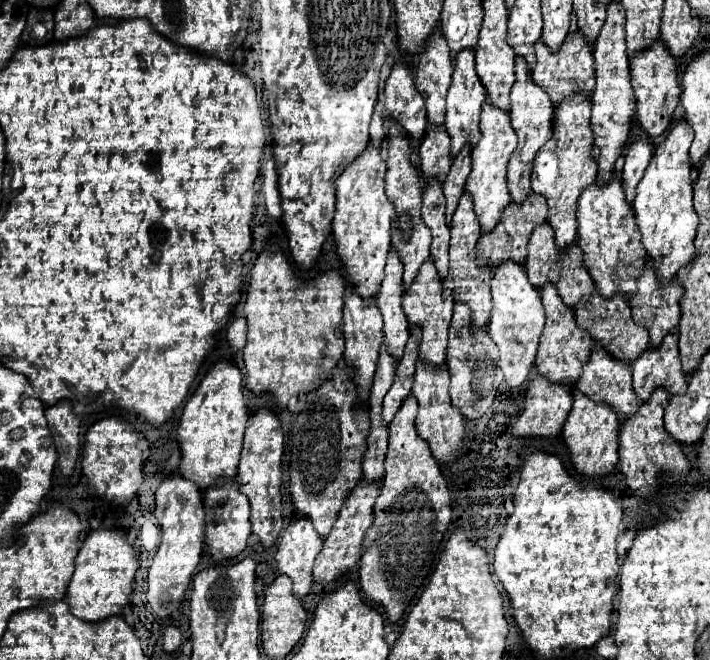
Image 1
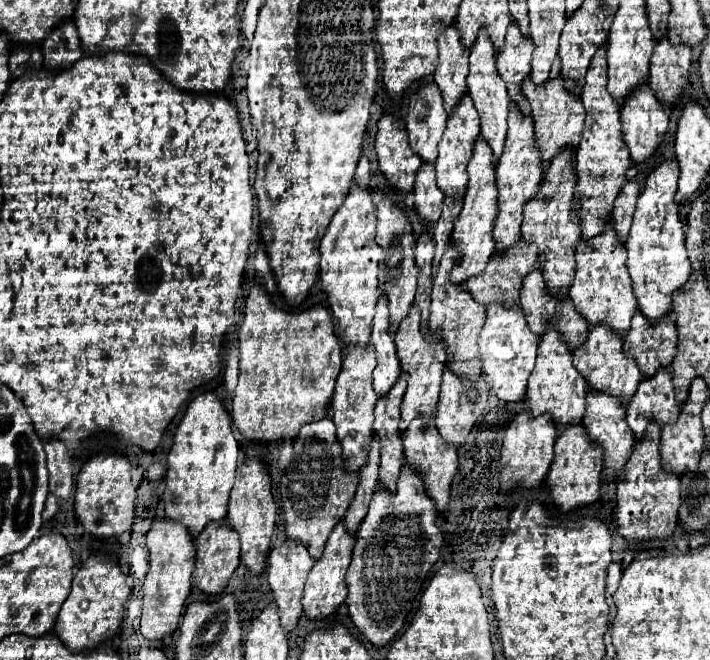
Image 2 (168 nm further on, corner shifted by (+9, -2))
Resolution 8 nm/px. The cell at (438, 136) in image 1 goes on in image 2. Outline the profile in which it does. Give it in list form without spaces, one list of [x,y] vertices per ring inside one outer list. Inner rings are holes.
[[[421,163],[421,169],[415,175],[415,209],[423,217],[425,225],[433,225],[441,215],[443,197],[437,189],[433,163]]]

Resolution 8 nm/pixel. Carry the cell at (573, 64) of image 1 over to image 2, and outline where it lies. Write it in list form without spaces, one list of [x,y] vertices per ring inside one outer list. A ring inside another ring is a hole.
[[[531,75],[525,77],[523,81],[523,95],[529,99],[531,103],[531,111],[535,117],[535,127],[537,127],[537,147],[541,149],[541,161],[543,161],[543,171],[547,169],[551,157],[563,147],[577,147],[577,143],[581,141],[581,133],[583,133],[583,125],[585,125],[585,109],[581,103],[581,97],[571,93],[565,87],[565,81],[561,75],[557,75],[555,79],[549,79],[541,85],[533,83]]]

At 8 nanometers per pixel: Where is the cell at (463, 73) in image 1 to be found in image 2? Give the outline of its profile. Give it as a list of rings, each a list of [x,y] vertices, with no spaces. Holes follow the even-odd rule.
[[[465,93],[461,97],[461,101],[453,107],[453,113],[447,119],[447,127],[445,133],[439,141],[439,157],[435,163],[435,171],[437,171],[437,185],[445,195],[463,195],[465,187],[467,187],[467,161],[471,157],[471,147],[473,141],[479,133],[479,113],[473,107],[471,97]]]

